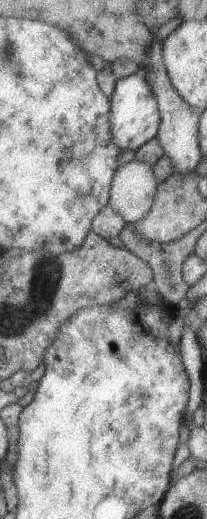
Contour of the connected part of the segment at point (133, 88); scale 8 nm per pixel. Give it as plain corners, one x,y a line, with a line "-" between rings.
142,71
119,80
115,95
111,100
111,130
113,130
115,144
122,151
135,150
137,152
139,148
147,145
147,142
158,137
162,126
158,95
155,94
154,88
151,87

